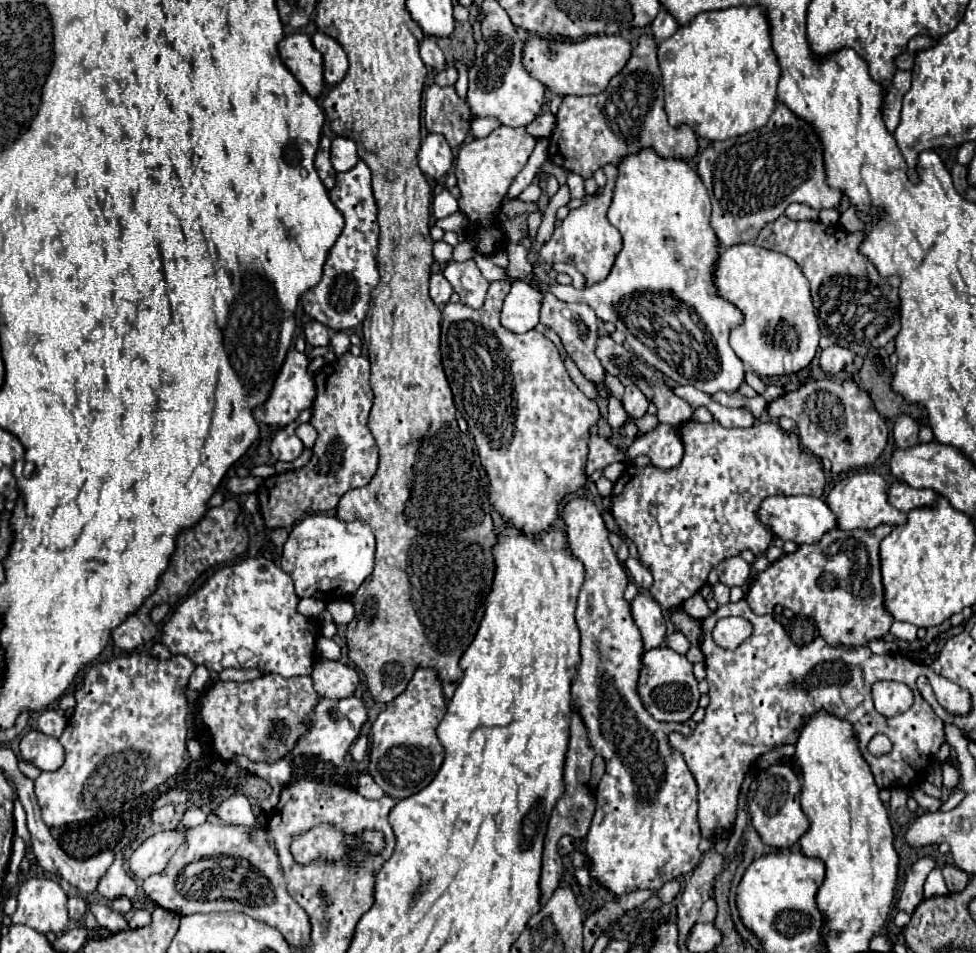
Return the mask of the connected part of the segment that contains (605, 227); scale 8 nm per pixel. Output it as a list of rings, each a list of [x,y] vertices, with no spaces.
[[[605,165],[603,173],[607,177],[607,183],[601,195],[585,195],[583,205],[579,209],[569,211],[569,215],[561,221],[561,227],[555,231],[547,247],[541,251],[541,257],[549,257],[549,263],[565,261],[573,265],[585,277],[587,287],[603,281],[609,275],[615,257],[621,251],[621,233],[607,221],[607,209],[611,205],[611,193],[613,193],[617,169],[615,165]]]

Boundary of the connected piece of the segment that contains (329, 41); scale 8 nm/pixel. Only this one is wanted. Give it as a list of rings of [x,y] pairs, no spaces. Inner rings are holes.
[[[317,31],[311,37],[311,41],[313,41],[313,47],[323,55],[323,61],[325,61],[325,83],[337,85],[349,69],[345,51],[341,49],[341,45],[333,37],[329,37],[321,31]]]

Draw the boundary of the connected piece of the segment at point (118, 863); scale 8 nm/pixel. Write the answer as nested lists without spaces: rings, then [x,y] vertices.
[[[122,843],[119,844],[116,851],[115,860],[111,863],[111,867],[107,869],[105,877],[99,881],[99,887],[97,891],[113,901],[113,899],[119,899],[119,897],[127,897],[127,899],[133,899],[135,893],[137,893],[137,883],[135,879],[127,873],[125,869],[125,849],[128,845]]]

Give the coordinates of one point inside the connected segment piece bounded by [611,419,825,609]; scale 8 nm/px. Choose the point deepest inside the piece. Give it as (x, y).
(685, 521)

